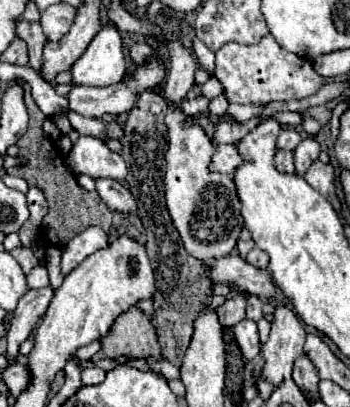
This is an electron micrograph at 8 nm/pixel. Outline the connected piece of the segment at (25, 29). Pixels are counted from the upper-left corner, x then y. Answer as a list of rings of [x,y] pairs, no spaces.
[[[20,21],[16,27],[16,33],[20,39],[24,39],[28,43],[30,67],[34,71],[40,71],[42,69],[42,27],[40,27],[40,23]]]

